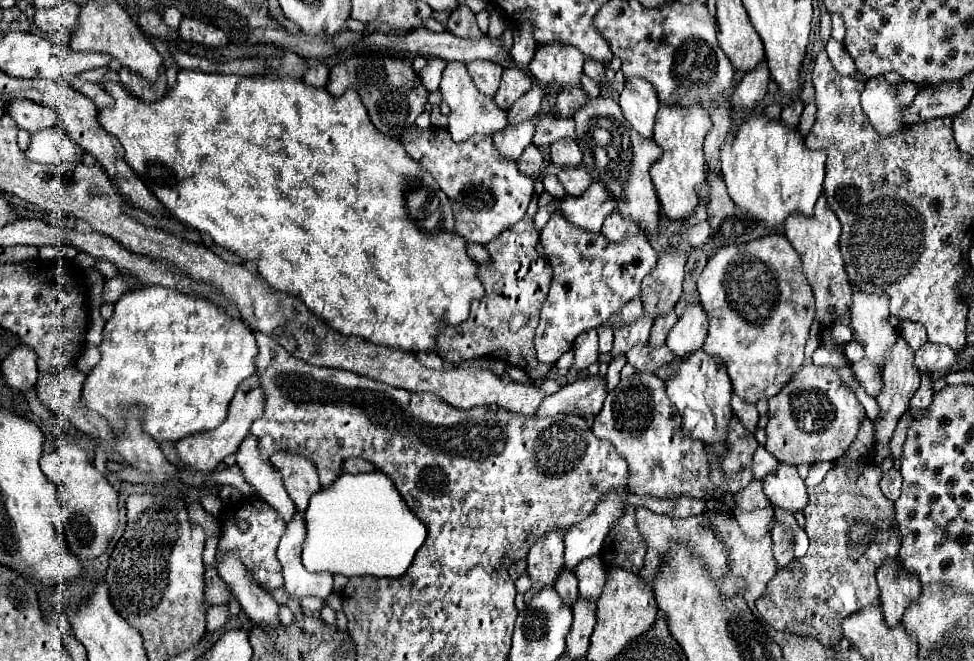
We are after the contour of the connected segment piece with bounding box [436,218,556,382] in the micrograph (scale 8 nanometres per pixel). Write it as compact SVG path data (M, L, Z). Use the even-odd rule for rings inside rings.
M522 218L520 222L516 222L516 226L510 226L510 230L504 230L504 234L496 236L492 242L484 246L490 254L488 264L478 266L478 276L484 286L484 298L472 304L470 318L466 322L462 322L460 326L446 326L436 336L436 354L444 362L458 366L462 362L486 356L486 358L502 360L508 366L522 368L532 382L540 378L548 378L550 370L556 364L542 364L536 358L534 330L538 324L542 302L546 300L550 288L552 266L544 256L536 252L538 242L540 242L540 232L536 230L534 220ZM514 312L524 312L530 316L530 322L518 332L508 330L508 318Z

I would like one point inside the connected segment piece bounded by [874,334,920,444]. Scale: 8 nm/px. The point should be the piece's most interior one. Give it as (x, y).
(901, 380)

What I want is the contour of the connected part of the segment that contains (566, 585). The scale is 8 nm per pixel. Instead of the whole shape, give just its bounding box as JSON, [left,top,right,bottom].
[556,570,578,604]

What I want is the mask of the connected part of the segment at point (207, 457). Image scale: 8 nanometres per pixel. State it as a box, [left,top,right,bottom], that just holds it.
[176,374,264,474]

